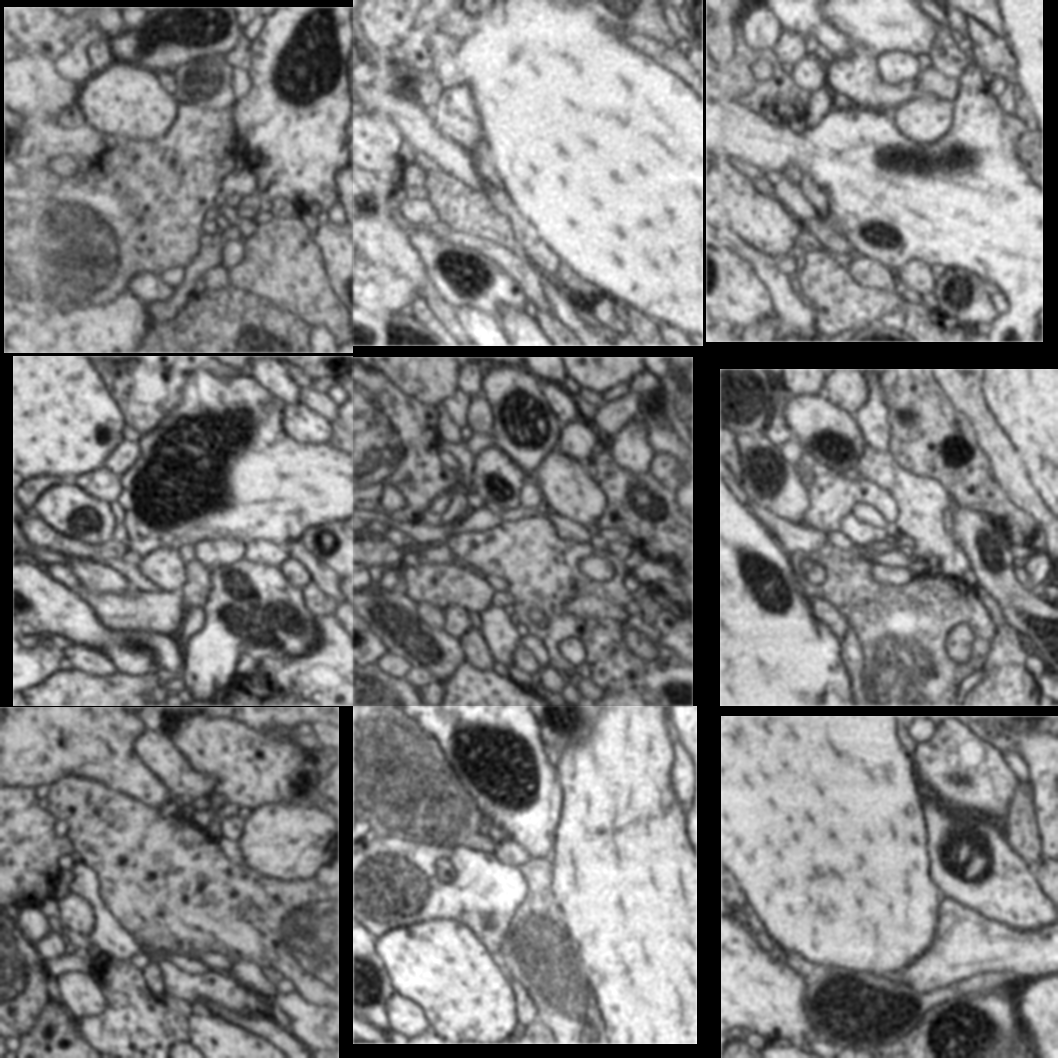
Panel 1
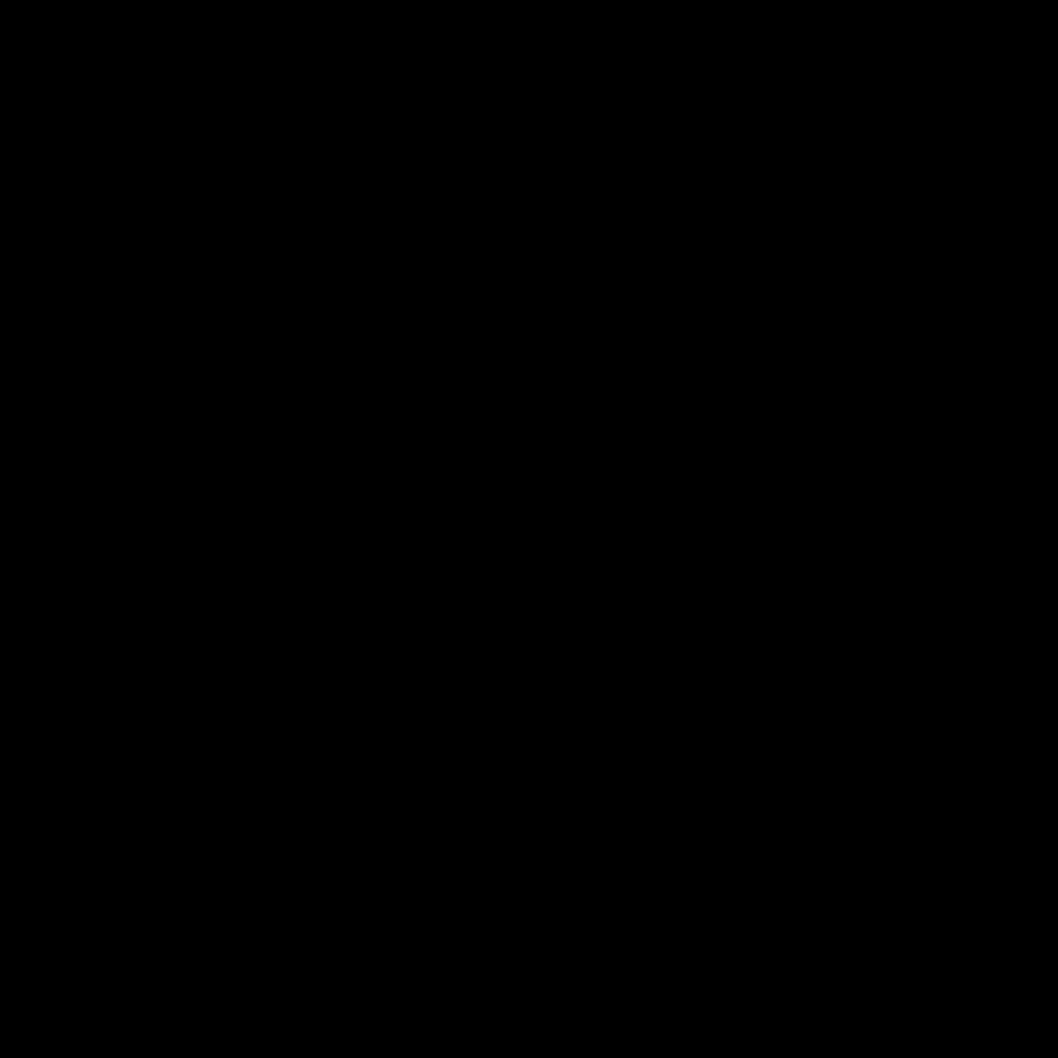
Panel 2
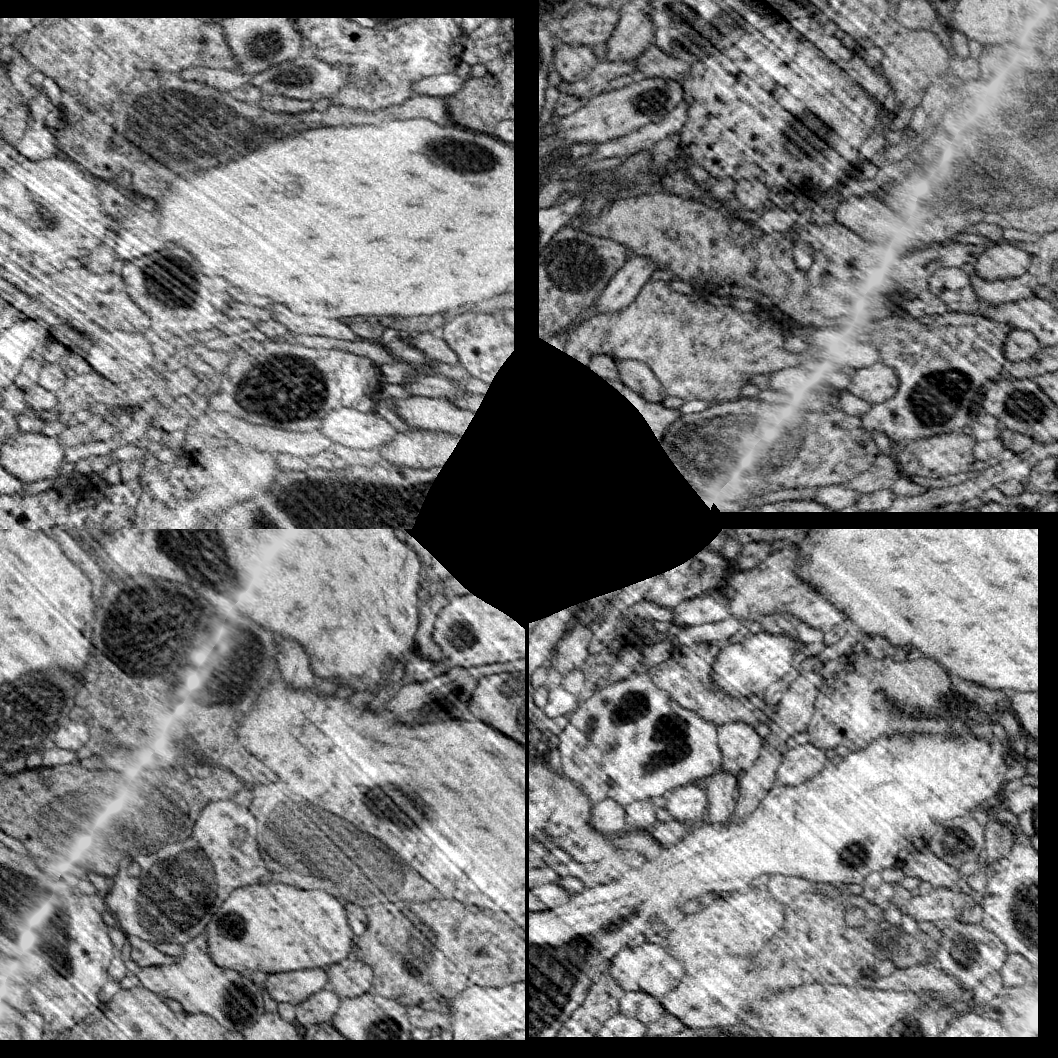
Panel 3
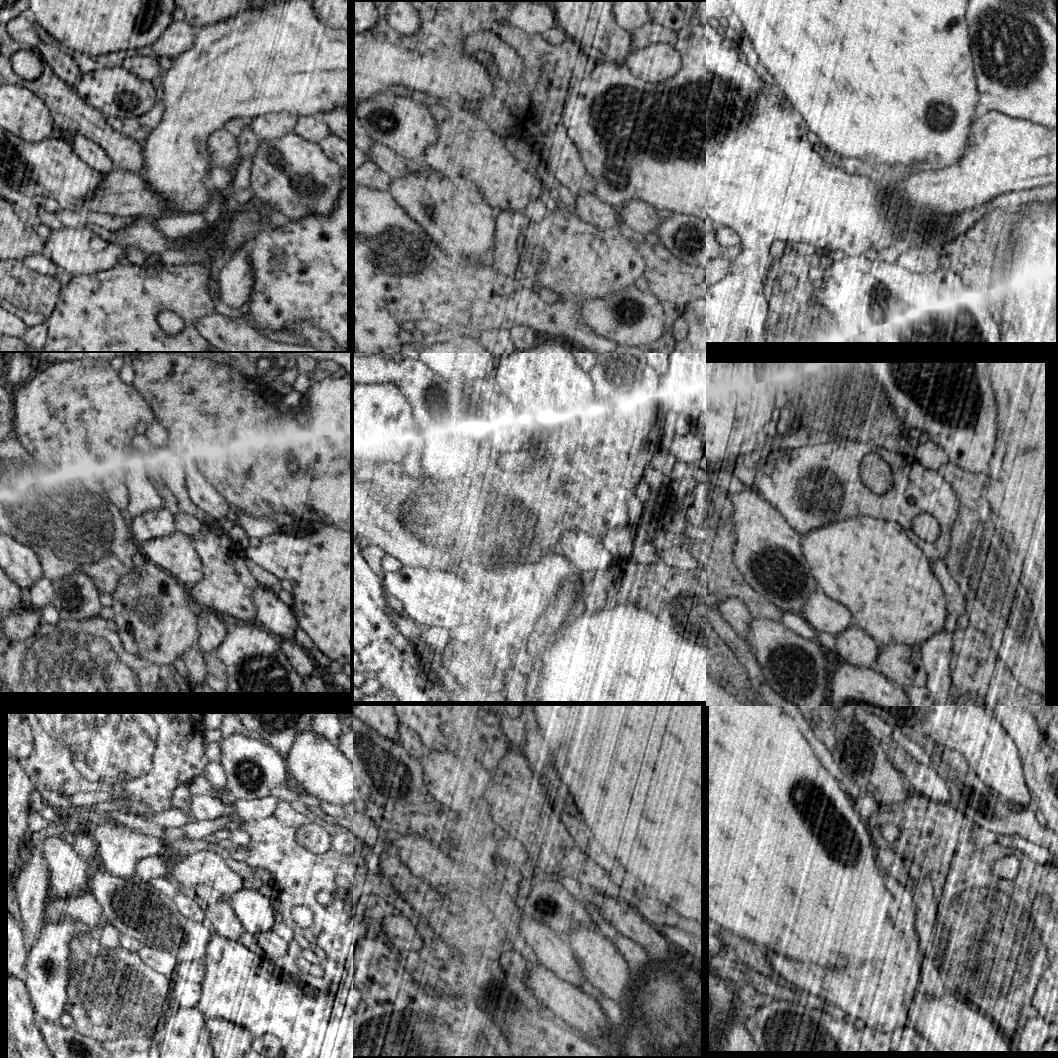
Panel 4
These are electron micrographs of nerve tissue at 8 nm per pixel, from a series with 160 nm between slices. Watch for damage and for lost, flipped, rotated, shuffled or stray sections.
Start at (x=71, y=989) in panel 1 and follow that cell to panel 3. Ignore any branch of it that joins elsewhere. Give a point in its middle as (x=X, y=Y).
(x=877, y=384)

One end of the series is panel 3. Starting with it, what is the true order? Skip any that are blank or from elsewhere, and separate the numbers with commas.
3, 1, 4

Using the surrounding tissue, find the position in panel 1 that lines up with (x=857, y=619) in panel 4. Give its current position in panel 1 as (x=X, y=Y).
(x=421, y=1011)

